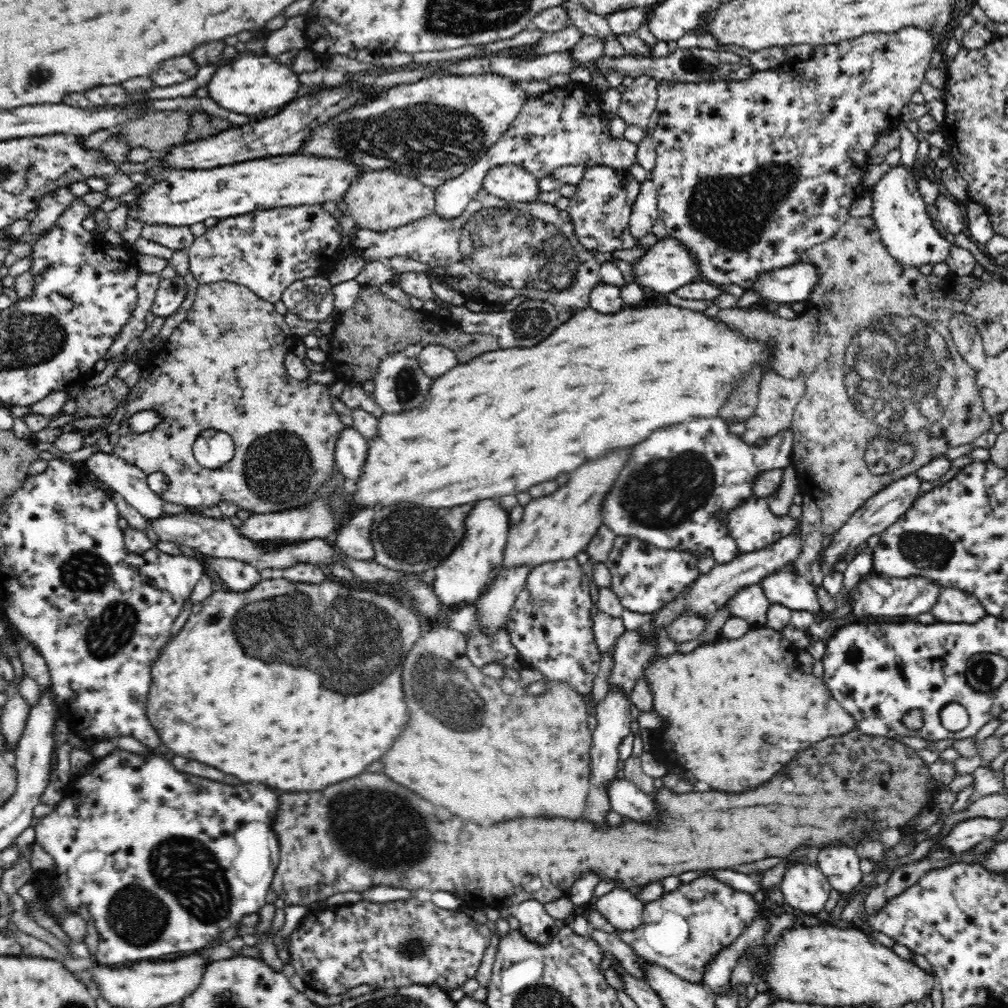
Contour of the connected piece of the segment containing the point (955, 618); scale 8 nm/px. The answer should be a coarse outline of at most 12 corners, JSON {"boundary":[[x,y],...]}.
{"boundary":[[944,587],[935,622],[974,624],[987,614],[976,597]]}

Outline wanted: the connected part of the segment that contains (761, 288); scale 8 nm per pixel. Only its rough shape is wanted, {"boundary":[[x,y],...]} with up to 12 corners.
{"boundary":[[812,263],[760,276],[762,299],[805,303],[820,282]]}

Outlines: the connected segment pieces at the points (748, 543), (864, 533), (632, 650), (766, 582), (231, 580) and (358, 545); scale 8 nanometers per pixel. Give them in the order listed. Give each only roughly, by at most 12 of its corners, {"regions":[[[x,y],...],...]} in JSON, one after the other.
{"regions":[[[754,494],[714,517],[739,554],[766,548],[792,532],[767,497]],[[917,475],[871,496],[821,552],[823,570],[894,524],[919,497]],[[636,629],[614,644],[609,682],[628,699],[640,670],[652,656],[657,639],[638,643]],[[791,564],[758,585],[770,604],[812,614],[821,606],[810,578]],[[206,558],[228,591],[260,582],[260,569],[236,559]],[[376,506],[358,509],[335,531],[334,546],[372,560],[370,528]]]}

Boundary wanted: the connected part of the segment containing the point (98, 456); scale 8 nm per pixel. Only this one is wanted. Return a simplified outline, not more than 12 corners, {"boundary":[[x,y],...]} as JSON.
{"boundary":[[94,452],[88,470],[146,519],[165,517],[147,474],[114,453]]}

